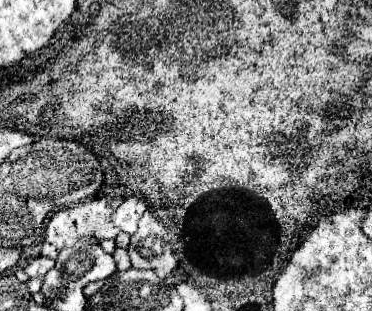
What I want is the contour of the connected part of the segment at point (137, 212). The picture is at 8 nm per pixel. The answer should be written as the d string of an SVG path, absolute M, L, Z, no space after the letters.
M127 198L111 216L111 222L121 228L127 234L135 234L137 232L137 222L143 216L143 212L147 210L145 202L139 198Z

